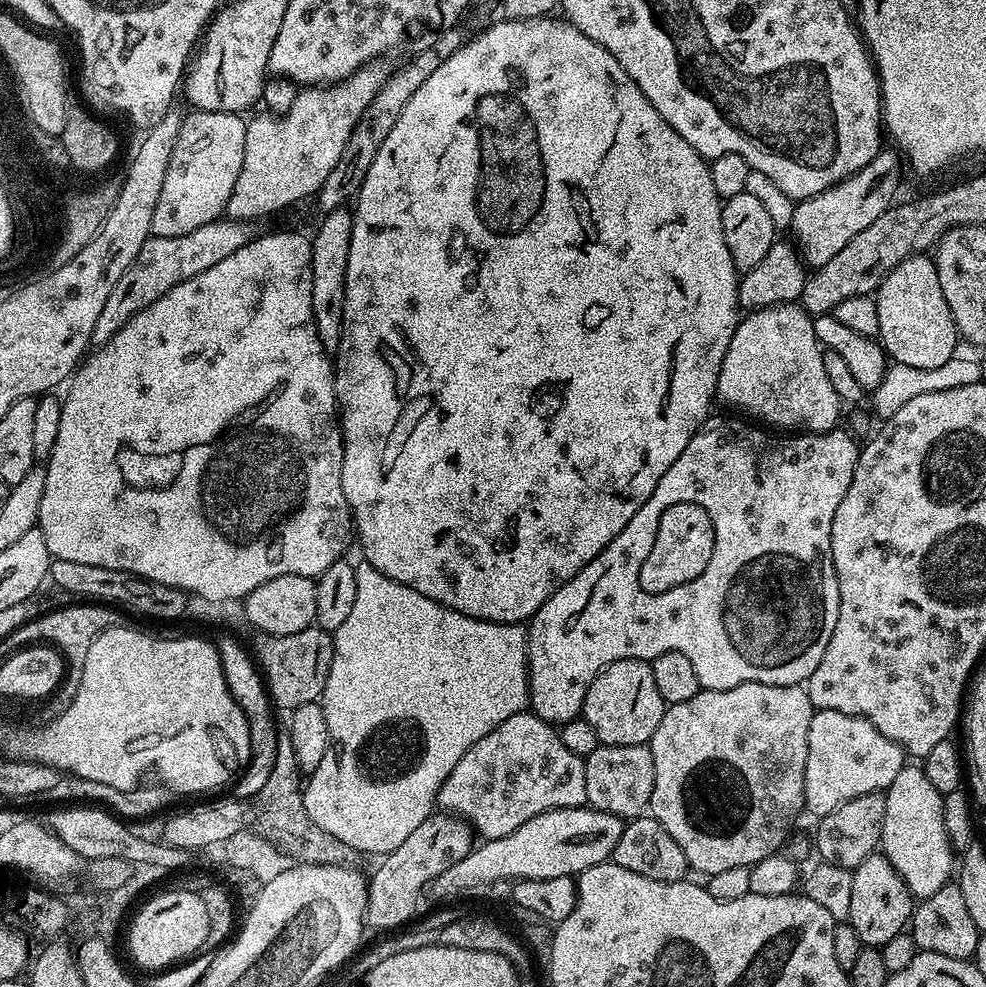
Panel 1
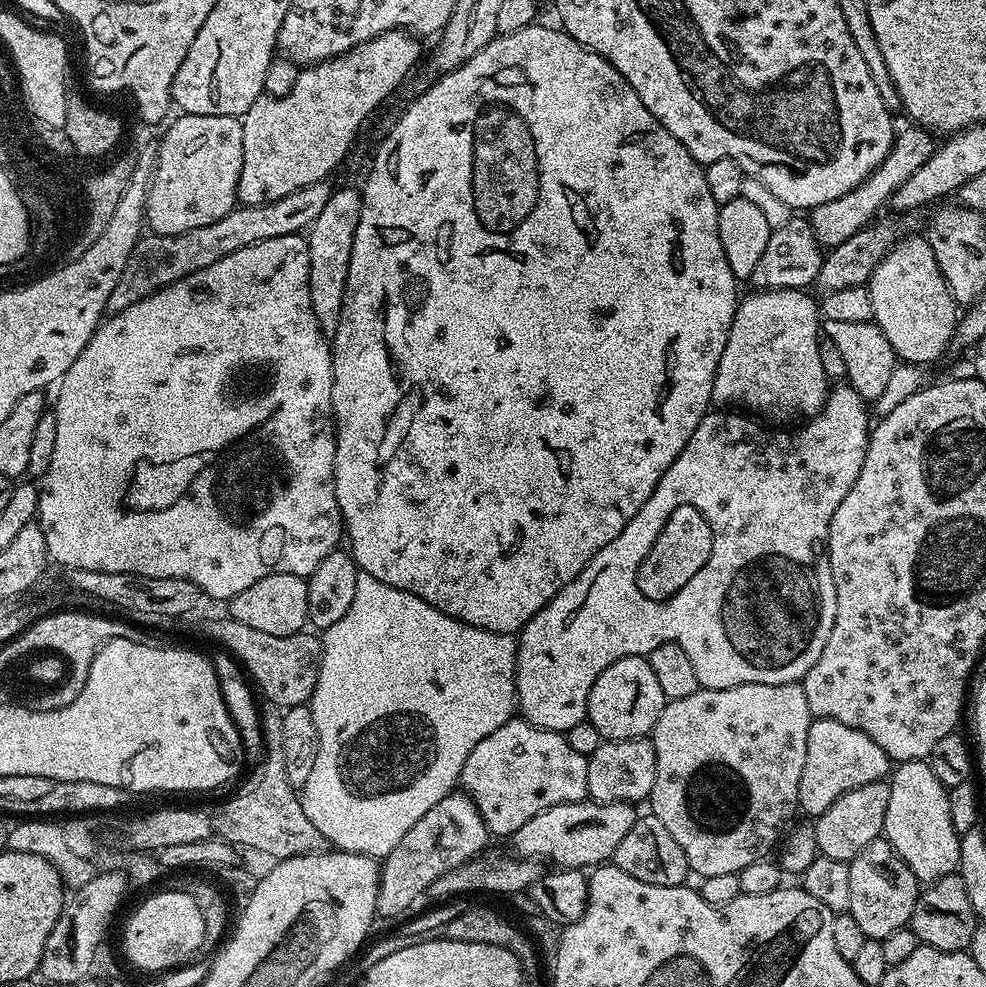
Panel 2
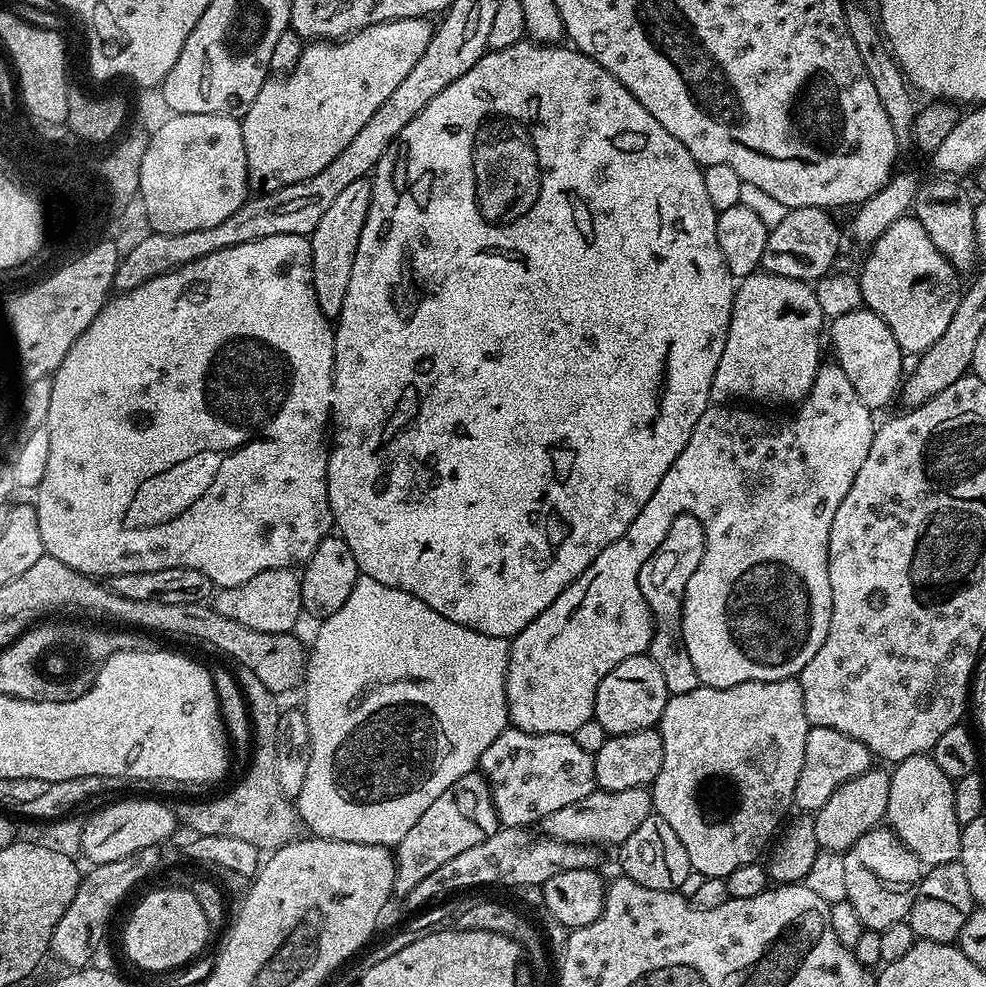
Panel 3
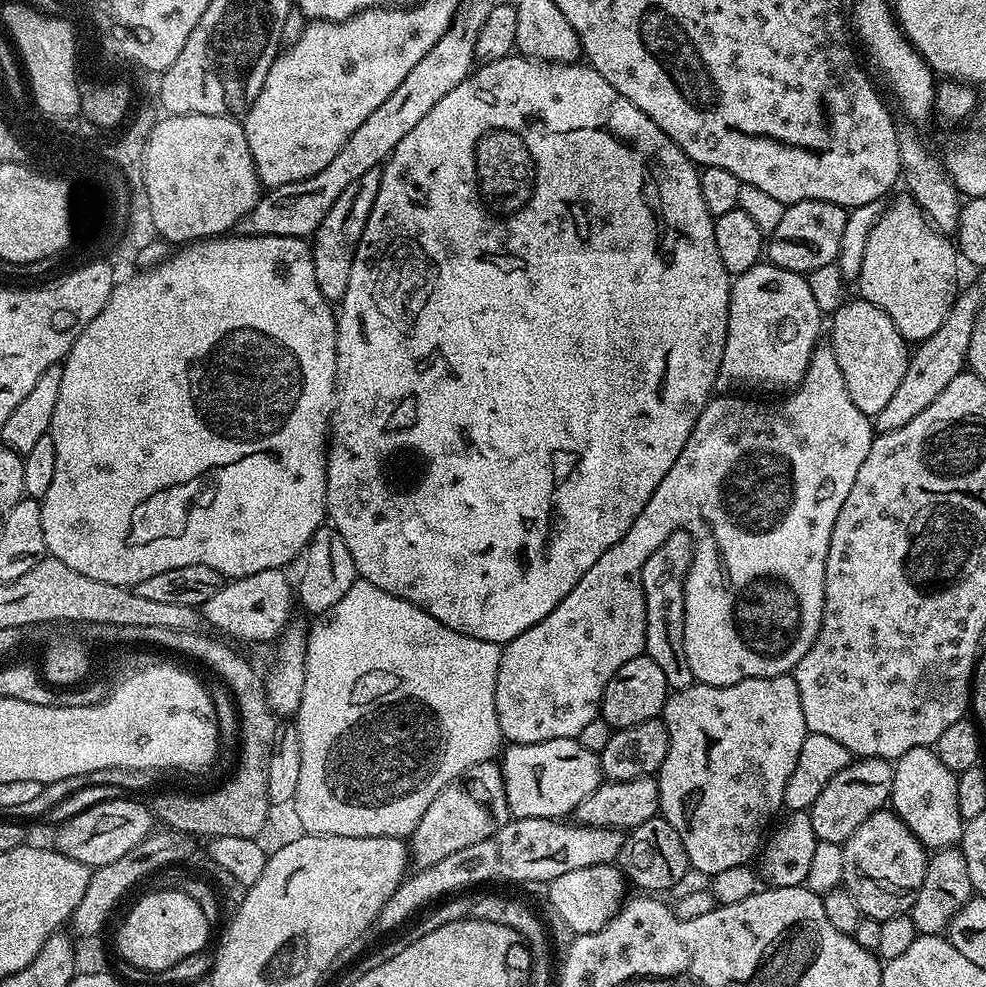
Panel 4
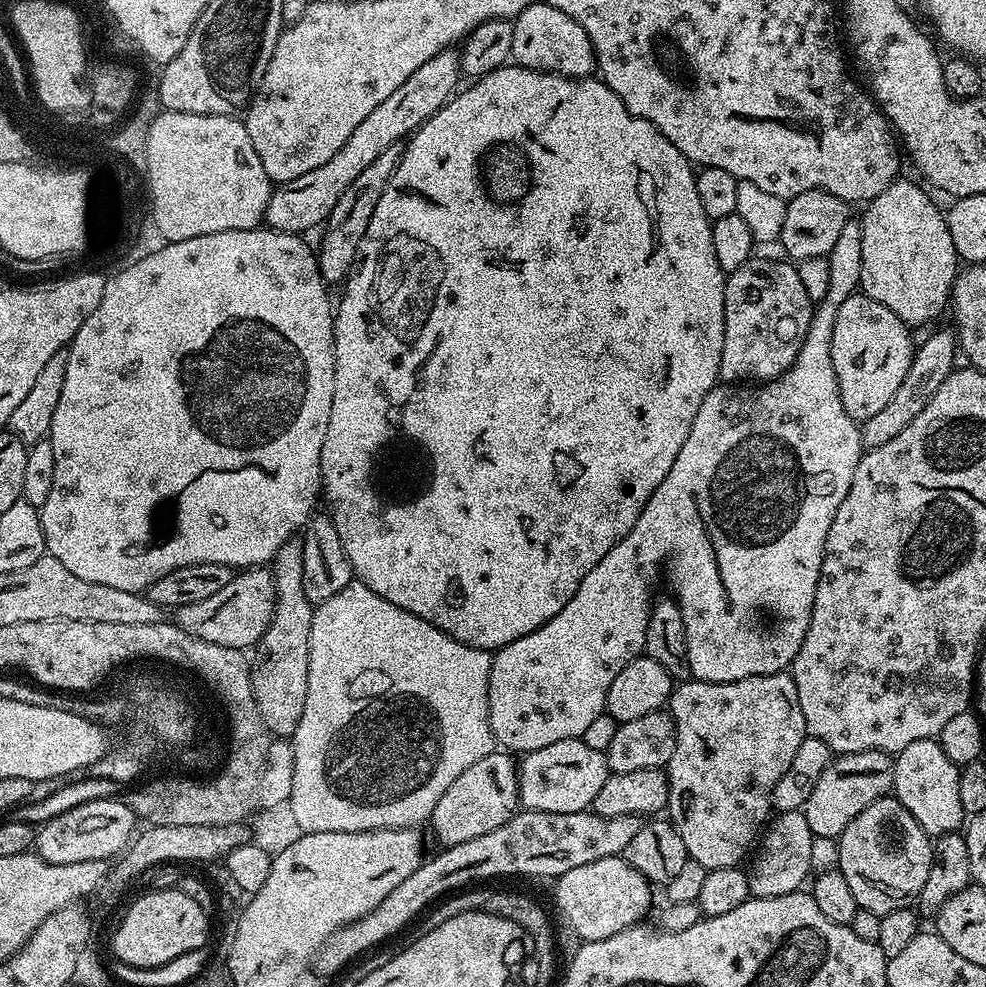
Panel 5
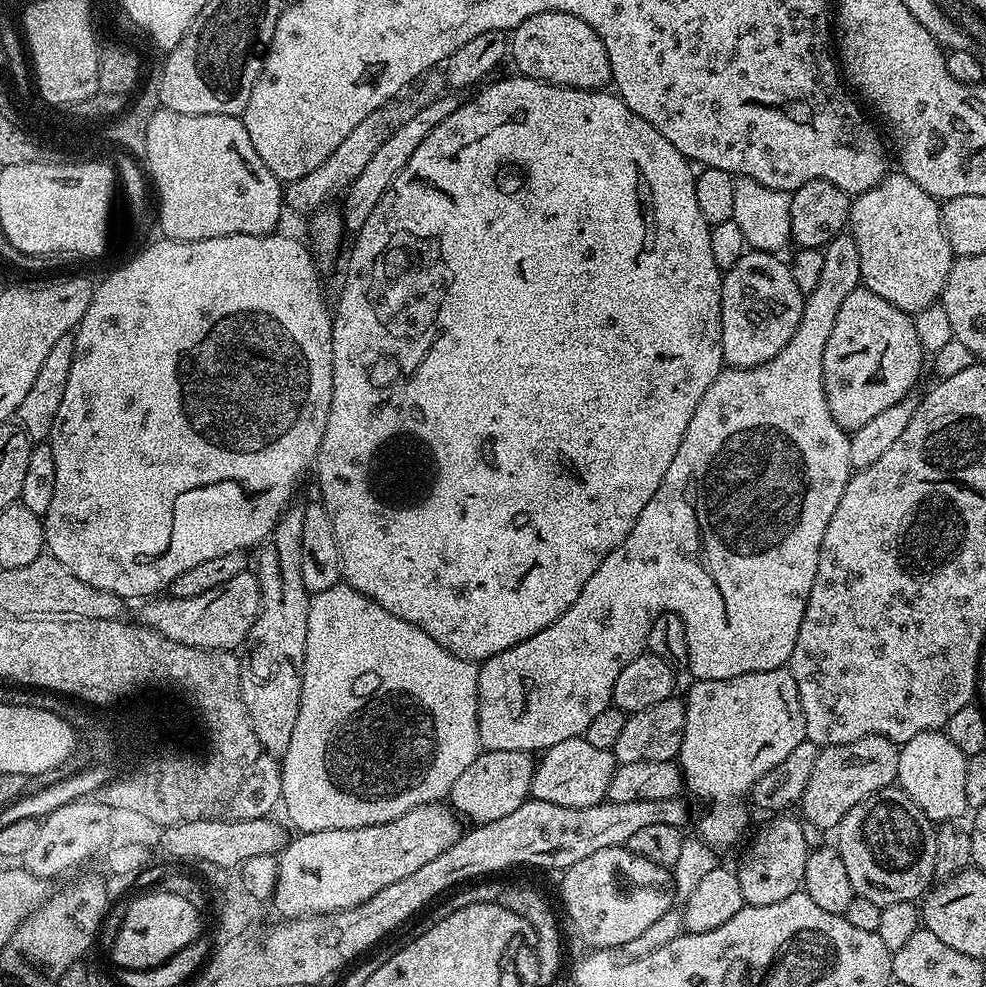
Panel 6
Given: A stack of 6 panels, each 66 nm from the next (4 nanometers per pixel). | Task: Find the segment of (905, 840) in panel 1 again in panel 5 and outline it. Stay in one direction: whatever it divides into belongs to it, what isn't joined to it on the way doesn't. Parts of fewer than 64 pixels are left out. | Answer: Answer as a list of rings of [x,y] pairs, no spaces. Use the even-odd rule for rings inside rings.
[[[939,739],[910,742],[906,750],[895,753],[892,792],[896,800],[914,814],[914,822],[918,822],[929,837],[945,836],[960,832],[966,824],[962,793],[958,790],[959,777],[960,768],[946,758],[946,750],[942,750]]]

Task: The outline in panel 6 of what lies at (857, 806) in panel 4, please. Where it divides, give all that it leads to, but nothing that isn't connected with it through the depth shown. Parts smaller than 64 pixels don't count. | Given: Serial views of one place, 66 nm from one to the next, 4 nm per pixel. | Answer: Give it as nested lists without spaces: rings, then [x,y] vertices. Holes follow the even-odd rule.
[[[863,736],[858,742],[821,747],[816,753],[814,774],[810,774],[798,805],[799,811],[804,811],[803,819],[816,828],[835,830],[854,806],[896,784],[899,753],[893,740],[881,736]]]

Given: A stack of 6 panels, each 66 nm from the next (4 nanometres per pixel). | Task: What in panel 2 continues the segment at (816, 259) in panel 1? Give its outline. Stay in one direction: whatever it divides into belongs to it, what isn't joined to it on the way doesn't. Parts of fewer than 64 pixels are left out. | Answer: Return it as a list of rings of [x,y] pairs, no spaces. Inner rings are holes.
[[[908,126],[905,132],[897,131],[884,161],[853,192],[811,209],[810,223],[817,242],[831,250],[873,223],[878,216],[876,211],[891,201],[894,190],[898,190],[898,186],[902,186],[902,182],[906,182],[906,178],[910,178],[910,174],[914,174],[914,170],[918,170],[918,166],[922,166],[922,162],[926,162],[936,151],[937,141],[932,140],[935,140],[933,133],[919,126]]]

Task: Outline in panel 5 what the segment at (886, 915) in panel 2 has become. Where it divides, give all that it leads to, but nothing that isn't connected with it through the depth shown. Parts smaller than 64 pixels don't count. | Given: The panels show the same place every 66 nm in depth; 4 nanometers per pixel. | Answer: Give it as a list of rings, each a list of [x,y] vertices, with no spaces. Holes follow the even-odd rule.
[[[889,794],[870,802],[838,837],[840,872],[850,882],[857,909],[865,908],[875,916],[907,908],[919,897],[934,859],[934,844],[927,832],[914,822],[914,814]]]

